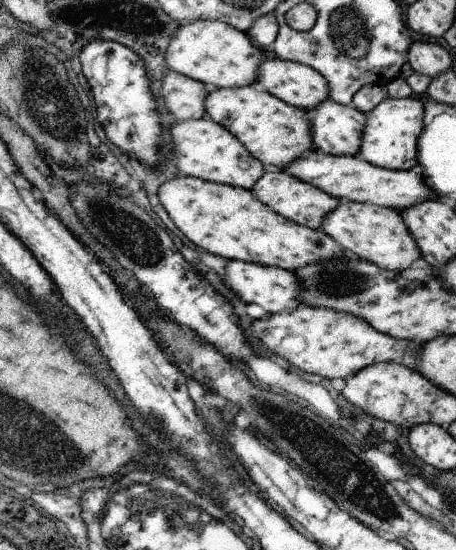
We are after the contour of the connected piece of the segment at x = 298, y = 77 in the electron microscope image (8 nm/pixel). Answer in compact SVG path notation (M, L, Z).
M278 57L275 59L264 58L264 61L260 63L260 71L256 77L255 86L268 91L284 103L308 111L316 109L326 99L331 99L328 81L315 69L303 63L283 60Z

